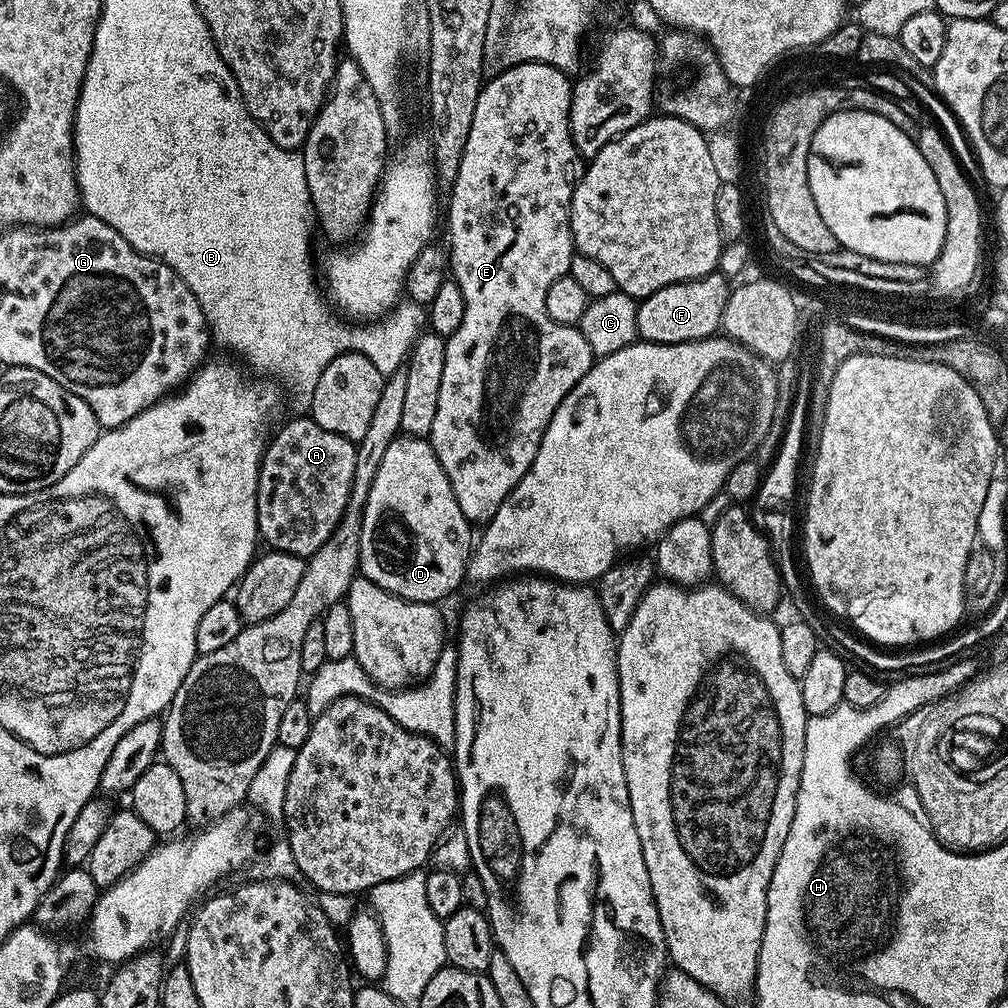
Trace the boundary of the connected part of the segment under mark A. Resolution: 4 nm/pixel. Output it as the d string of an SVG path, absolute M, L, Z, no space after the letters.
M311 418L296 419L300 420L292 420L280 429L277 427L267 441L264 457L260 460L256 509L259 539L263 543L265 540L269 549L307 558L313 556L334 534L338 522L344 517L354 482L356 444L338 434L330 434L330 430L322 430L322 426L318 426Z

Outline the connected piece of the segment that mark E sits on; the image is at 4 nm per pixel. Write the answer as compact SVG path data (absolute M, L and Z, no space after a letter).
M526 61L485 79L478 94L466 146L462 150L458 176L454 179L448 196L447 243L450 245L450 276L458 282L458 286L462 286L462 298L466 298L466 315L462 318L462 326L458 326L458 330L454 330L454 334L444 342L446 367L442 369L438 411L434 413L430 443L438 462L442 462L442 470L446 470L446 478L450 478L450 486L454 490L454 498L458 498L458 506L462 506L462 514L466 514L466 518L476 526L483 526L494 518L498 506L502 506L502 502L514 490L514 486L518 486L526 470L530 470L538 454L542 434L546 434L546 426L550 426L550 418L554 418L554 410L558 410L562 398L566 398L566 394L574 390L574 386L589 372L594 363L590 342L586 342L579 327L554 322L546 310L546 294L550 286L554 286L558 278L568 275L568 267L574 255L570 222L574 180L573 177L568 177L568 164L578 160L578 153L571 136L571 122L568 120L571 116L572 89L573 81L569 73L537 61Z

